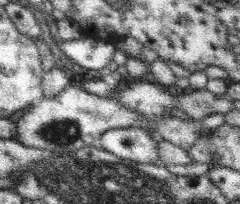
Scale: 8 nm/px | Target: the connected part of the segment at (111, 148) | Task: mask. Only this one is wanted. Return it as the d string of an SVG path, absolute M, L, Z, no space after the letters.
M113 128L107 130L101 137L101 146L111 155L125 160L132 160L140 163L159 164L159 152L157 151L157 142L154 142L150 133L137 128Z

